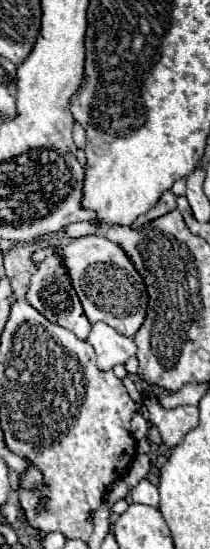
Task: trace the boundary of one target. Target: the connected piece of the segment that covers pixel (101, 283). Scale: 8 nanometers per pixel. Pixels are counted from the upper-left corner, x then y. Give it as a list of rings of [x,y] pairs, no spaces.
[[[83,236],[71,240],[59,250],[59,258],[67,270],[73,290],[77,292],[89,322],[105,322],[123,336],[133,336],[145,318],[145,284],[133,270],[125,252],[105,236]]]

